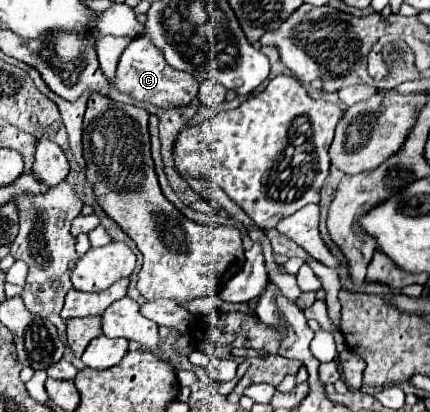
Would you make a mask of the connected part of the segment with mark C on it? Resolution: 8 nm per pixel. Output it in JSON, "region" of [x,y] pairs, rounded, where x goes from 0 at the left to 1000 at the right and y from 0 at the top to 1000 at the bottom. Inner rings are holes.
{"region":[[[340,87],[312,92],[298,107],[298,117],[284,126],[284,141],[279,141],[274,170],[270,170],[270,189],[265,189],[260,204],[279,223],[307,233],[312,243],[353,252],[363,262],[437,257],[460,228],[456,189],[437,175],[414,175],[414,170],[395,165],[386,155],[381,136],[367,126],[367,117],[358,117],[358,107],[349,107],[349,97],[340,97]]]}

